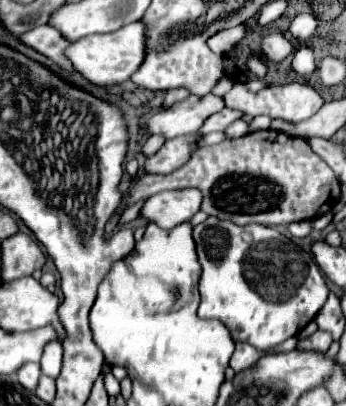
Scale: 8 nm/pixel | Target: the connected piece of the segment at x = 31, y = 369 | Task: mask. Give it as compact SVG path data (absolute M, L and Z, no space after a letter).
M26 364L22 366L16 376L18 376L18 382L22 386L26 386L26 390L34 390L36 384L38 384L38 378L40 378L40 364Z

